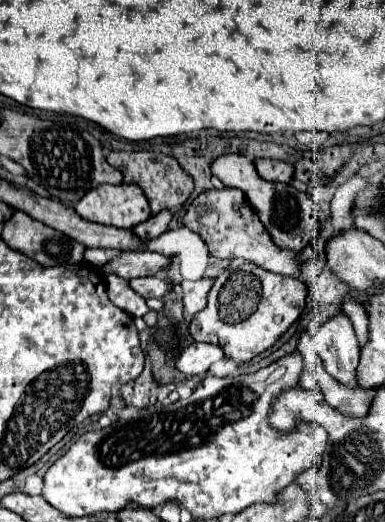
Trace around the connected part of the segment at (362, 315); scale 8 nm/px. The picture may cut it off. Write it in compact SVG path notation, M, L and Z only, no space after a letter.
M347 296L347 298L343 300L343 312L351 318L359 344L365 346L367 340L369 340L369 316L367 316L363 304L357 304L355 300L351 300L351 298Z

